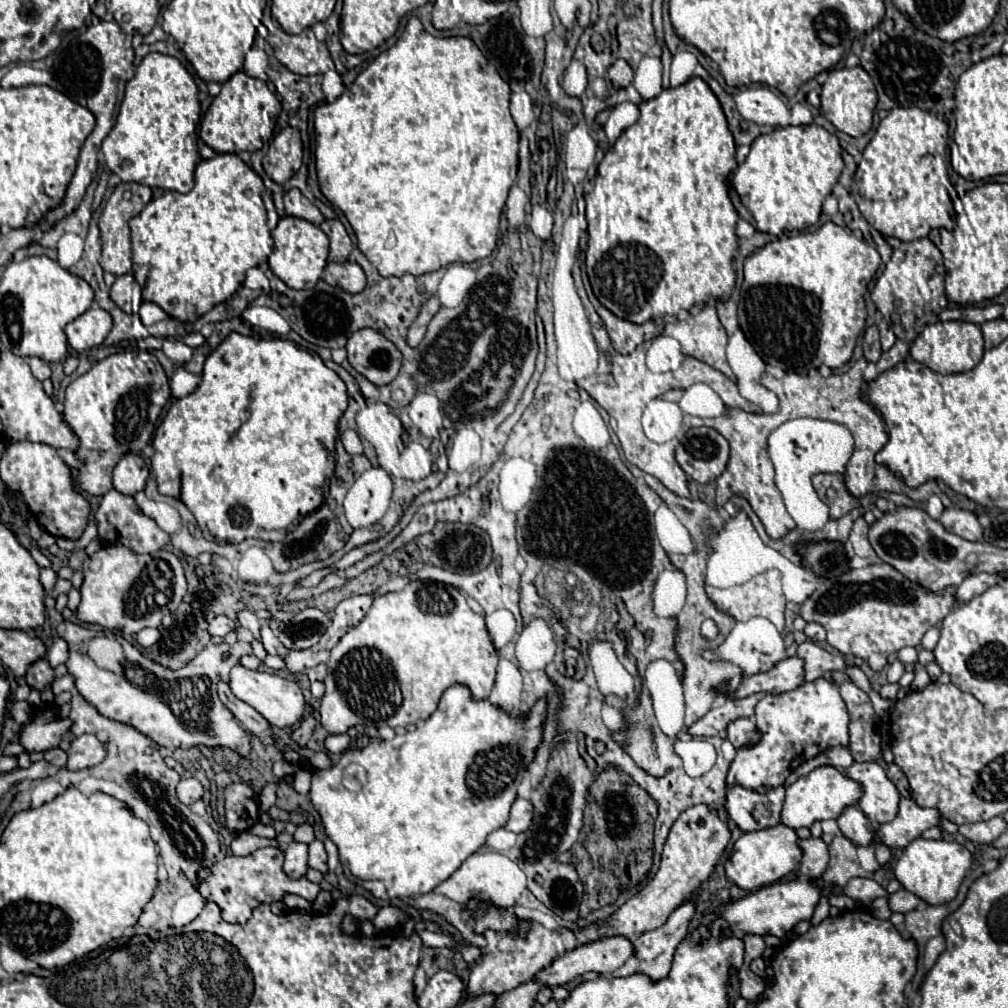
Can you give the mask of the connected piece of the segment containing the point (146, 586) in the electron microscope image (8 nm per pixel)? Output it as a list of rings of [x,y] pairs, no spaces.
[[[106,546],[84,562],[82,602],[76,614],[82,622],[134,636],[142,628],[158,628],[160,620],[180,606],[186,588],[182,562],[172,552],[166,558],[156,554],[154,560],[150,554],[136,554],[126,546]]]

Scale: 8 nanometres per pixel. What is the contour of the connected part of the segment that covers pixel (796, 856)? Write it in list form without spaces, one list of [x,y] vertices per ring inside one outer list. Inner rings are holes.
[[[780,824],[776,828],[768,828],[768,830],[742,834],[734,842],[734,852],[732,852],[730,860],[726,862],[726,878],[732,880],[738,888],[748,890],[748,892],[778,882],[782,876],[796,870],[796,866],[802,858],[802,850],[798,848],[796,840],[798,840],[796,832],[784,824]]]

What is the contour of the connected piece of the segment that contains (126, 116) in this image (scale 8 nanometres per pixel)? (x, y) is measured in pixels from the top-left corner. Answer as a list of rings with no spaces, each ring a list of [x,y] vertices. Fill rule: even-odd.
[[[152,52],[144,56],[140,66],[136,68],[134,78],[128,80],[126,84],[126,96],[120,106],[116,124],[102,142],[104,160],[108,168],[122,182],[138,182],[150,188],[188,192],[194,186],[194,170],[196,164],[200,162],[200,154],[196,146],[198,122],[200,122],[200,102],[198,102],[198,88],[194,84],[194,78],[176,58]]]

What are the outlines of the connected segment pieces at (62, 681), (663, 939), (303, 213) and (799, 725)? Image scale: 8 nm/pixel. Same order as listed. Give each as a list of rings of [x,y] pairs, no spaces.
[[[64,674],[62,678],[58,678],[58,680],[53,683],[52,691],[55,696],[59,695],[60,692],[64,692],[64,690],[68,690],[68,692],[74,690],[74,678],[72,678],[70,674]]]
[[[688,900],[684,906],[676,908],[668,922],[652,932],[644,932],[638,942],[634,942],[634,954],[640,960],[638,972],[652,982],[660,982],[668,976],[674,952],[678,944],[688,934],[688,924],[694,914],[694,904]]]
[[[292,188],[284,194],[284,206],[286,206],[286,214],[296,216],[296,218],[304,218],[312,224],[322,224],[324,216],[318,210],[318,206],[314,206],[312,200],[308,200],[298,188]]]
[[[816,678],[790,692],[766,694],[756,704],[754,722],[756,730],[760,732],[760,740],[738,748],[738,754],[726,776],[730,786],[740,784],[752,790],[760,786],[782,786],[788,774],[806,762],[806,752],[810,752],[810,758],[814,758],[826,748],[848,746],[848,710],[836,684],[826,678]]]

